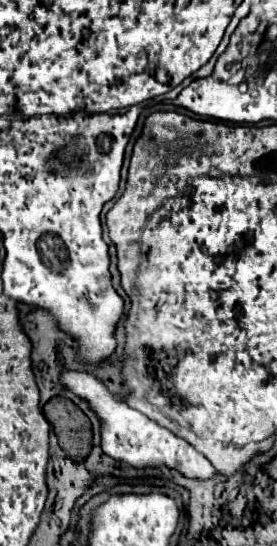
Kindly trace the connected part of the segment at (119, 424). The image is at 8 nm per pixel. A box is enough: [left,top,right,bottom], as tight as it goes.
[59,371,217,481]

